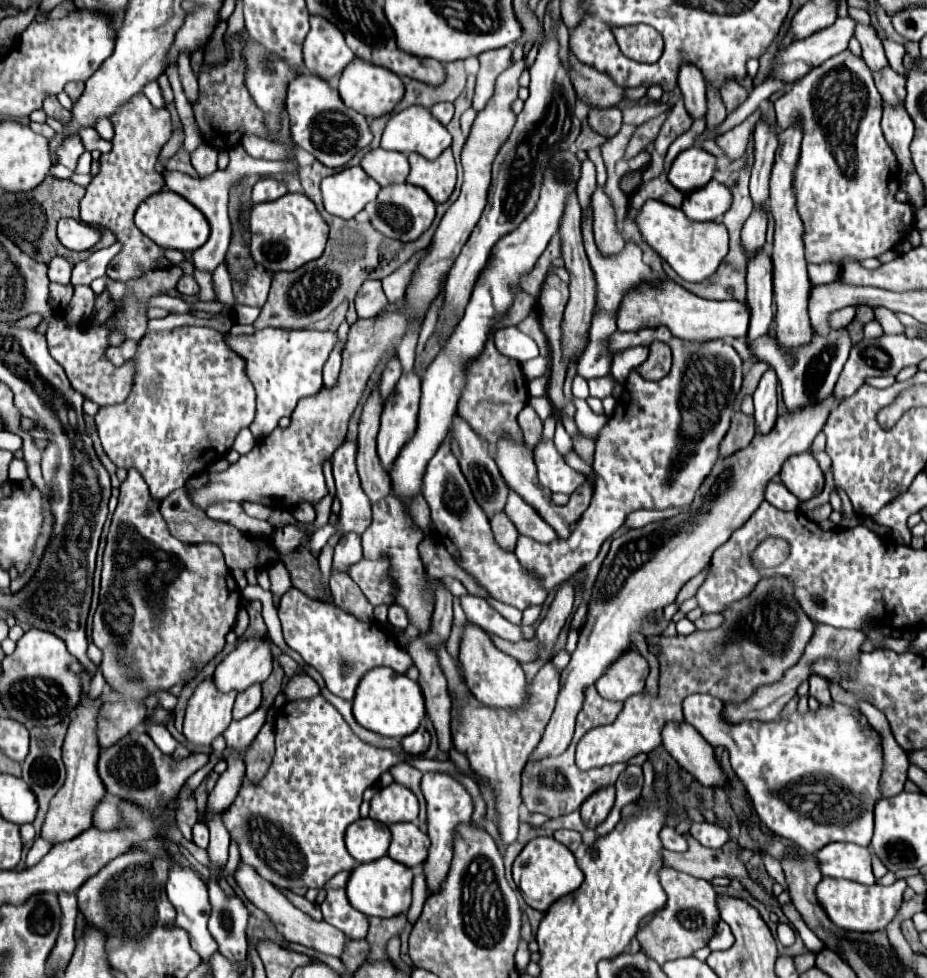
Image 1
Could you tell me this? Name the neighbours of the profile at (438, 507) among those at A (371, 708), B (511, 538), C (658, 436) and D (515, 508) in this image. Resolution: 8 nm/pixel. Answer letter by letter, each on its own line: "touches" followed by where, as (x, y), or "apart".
A: apart
B: touches (496, 541)
C: touches (530, 573)
D: apart

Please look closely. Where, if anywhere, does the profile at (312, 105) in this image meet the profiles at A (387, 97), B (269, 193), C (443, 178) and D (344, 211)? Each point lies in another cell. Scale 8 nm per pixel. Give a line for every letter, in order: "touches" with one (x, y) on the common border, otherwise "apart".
A: touches (350, 107)
B: apart
C: apart
D: touches (342, 167)

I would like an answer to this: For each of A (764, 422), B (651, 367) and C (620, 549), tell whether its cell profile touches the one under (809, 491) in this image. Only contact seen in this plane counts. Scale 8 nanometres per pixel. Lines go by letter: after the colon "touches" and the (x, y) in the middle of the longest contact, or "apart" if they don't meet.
A: apart
B: apart
C: touches (792, 455)

